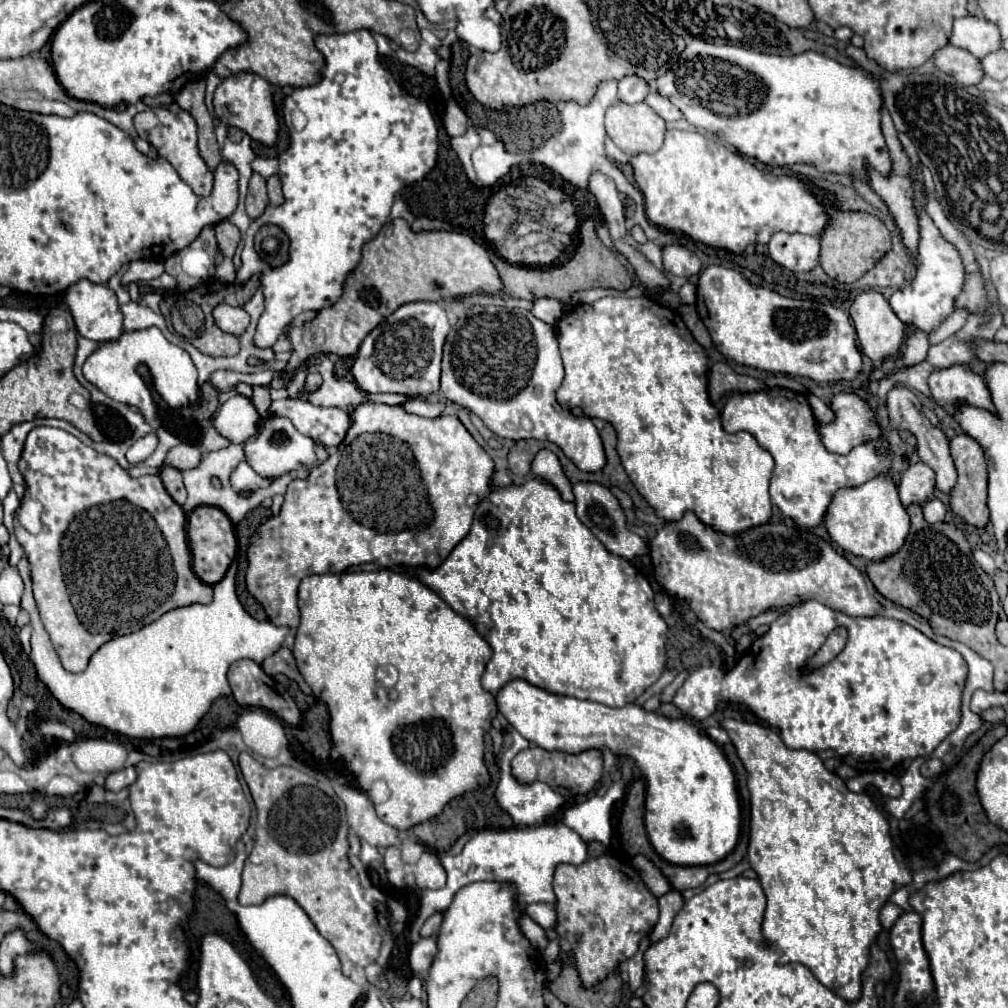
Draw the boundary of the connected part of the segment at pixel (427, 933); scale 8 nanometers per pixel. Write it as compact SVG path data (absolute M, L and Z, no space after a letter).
M442 913L432 915L432 917L424 923L420 935L422 935L422 937L436 937L436 935L438 935L438 929L440 929L440 925L442 925L442 917L444 917Z

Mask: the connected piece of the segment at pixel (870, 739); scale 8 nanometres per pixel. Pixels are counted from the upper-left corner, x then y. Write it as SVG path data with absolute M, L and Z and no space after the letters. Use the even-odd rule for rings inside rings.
M804 601L784 611L770 625L768 633L750 645L732 671L724 675L714 671L714 667L692 671L686 683L678 689L674 705L694 721L702 721L712 715L714 707L722 701L746 705L754 717L776 727L790 749L806 749L812 753L834 749L846 765L858 771L890 771L904 759L932 755L932 751L958 727L966 673L966 661L958 651L934 643L924 633L902 621L882 615L848 617L818 601ZM838 625L848 629L848 643L842 653L824 667L806 671L808 659L816 655L830 631Z

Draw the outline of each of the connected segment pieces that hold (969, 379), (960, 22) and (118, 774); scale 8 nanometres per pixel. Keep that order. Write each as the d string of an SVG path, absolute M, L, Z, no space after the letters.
M952 365L942 371L934 371L930 375L930 391L932 399L940 407L958 407L960 403L974 405L994 413L994 403L984 379L968 369L968 365Z
M958 17L952 25L950 45L970 51L974 57L982 59L984 55L998 51L1002 47L998 27L984 17Z
M126 767L126 769L114 771L114 773L110 773L110 775L106 777L104 789L116 793L116 791L120 791L120 789L124 789L124 787L130 787L134 781L136 781L136 771L134 771L134 767Z

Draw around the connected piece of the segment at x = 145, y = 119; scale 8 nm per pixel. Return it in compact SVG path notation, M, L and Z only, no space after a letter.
M164 107L146 109L134 117L134 127L136 127L138 135L142 139L146 139L158 151L160 157L168 159L174 165L174 169L178 171L182 181L186 181L186 185L190 185L196 195L208 197L212 193L214 173L208 169L208 165L204 163L204 159L198 151L198 127L196 127L196 121L190 117L190 113L186 113L186 111L172 113Z

